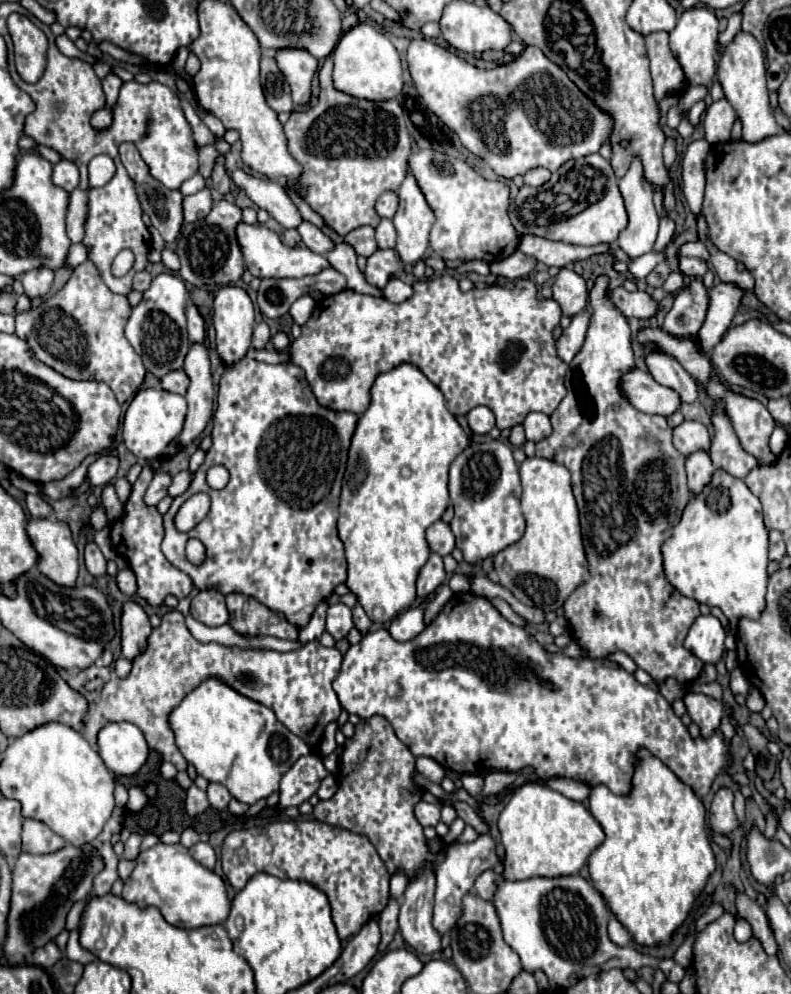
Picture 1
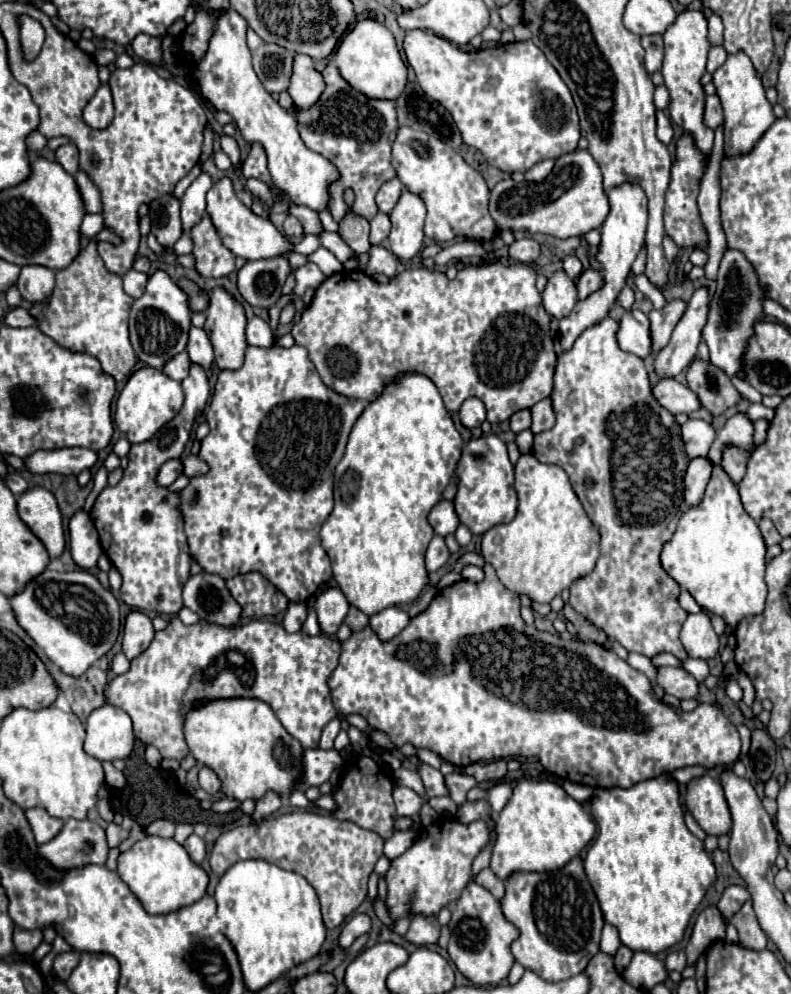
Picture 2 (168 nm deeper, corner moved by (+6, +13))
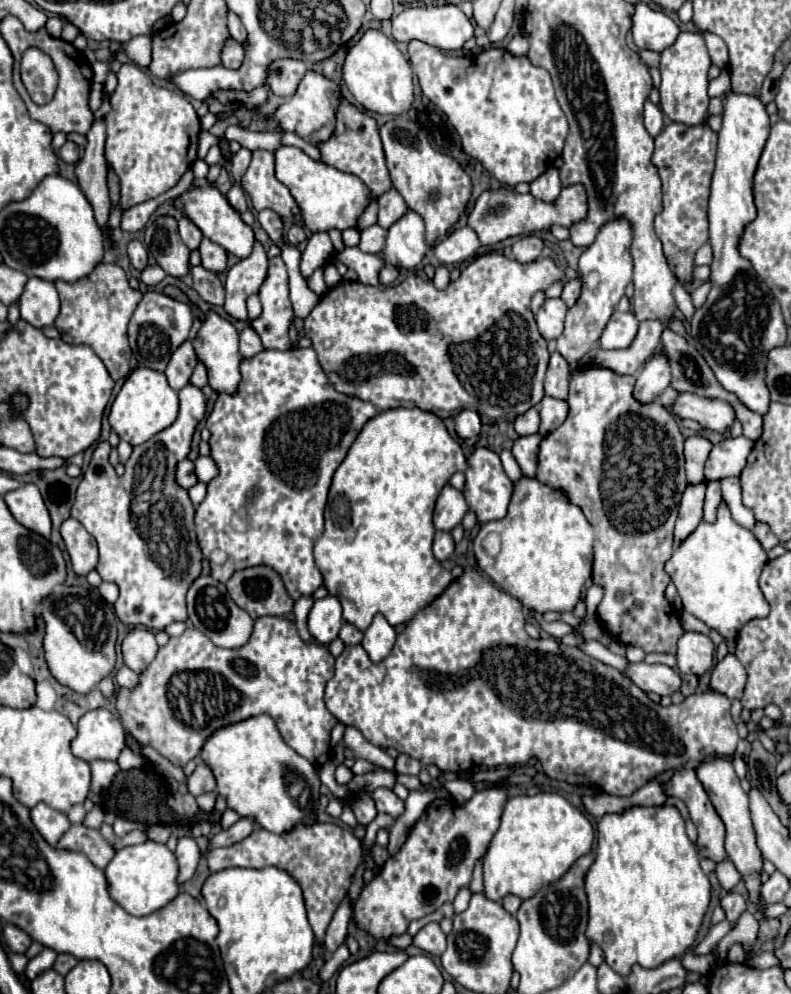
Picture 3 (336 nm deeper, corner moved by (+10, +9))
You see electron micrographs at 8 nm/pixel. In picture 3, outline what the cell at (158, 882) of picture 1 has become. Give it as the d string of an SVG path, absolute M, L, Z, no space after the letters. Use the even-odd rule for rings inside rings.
M148 840L146 844L120 848L104 870L110 898L132 916L148 916L164 908L172 898L176 898L176 894L180 892L180 886L176 884L176 874L178 866L174 854L166 848L166 844L152 840Z

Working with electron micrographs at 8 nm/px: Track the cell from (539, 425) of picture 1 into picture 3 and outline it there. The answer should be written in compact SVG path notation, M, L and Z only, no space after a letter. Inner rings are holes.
M544 398L540 402L540 418L542 418L542 424L540 424L540 434L546 436L550 434L552 430L556 430L568 416L568 402L566 400L558 400L558 398Z

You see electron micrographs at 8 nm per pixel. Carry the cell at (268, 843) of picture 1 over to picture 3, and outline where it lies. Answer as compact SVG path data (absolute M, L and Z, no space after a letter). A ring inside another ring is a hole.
M314 824L314 826L296 826L290 834L272 834L264 828L256 828L248 838L242 842L216 848L208 854L208 868L210 872L218 872L232 866L242 868L266 868L276 866L288 872L304 892L304 904L308 912L308 920L314 932L314 940L322 944L326 928L336 912L336 906L348 894L350 878L356 866L362 862L362 844L350 832L336 824Z

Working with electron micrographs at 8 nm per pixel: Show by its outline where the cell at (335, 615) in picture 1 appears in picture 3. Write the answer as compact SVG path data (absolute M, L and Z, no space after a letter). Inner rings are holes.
M336 596L314 600L314 606L308 614L308 630L318 640L318 644L328 646L334 638L338 638L342 624L342 606Z

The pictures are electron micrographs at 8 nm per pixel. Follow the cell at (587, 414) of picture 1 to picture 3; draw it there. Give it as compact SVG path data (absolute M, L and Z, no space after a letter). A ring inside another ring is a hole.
M584 370L584 374L572 374L568 386L570 414L560 428L544 436L536 478L566 494L594 528L592 580L604 588L604 598L596 612L608 632L620 642L638 646L644 652L676 654L676 642L684 630L678 612L664 598L664 590L670 582L664 564L672 556L678 504L688 486L684 474L684 438L674 416L664 406L658 402L644 406L632 398L634 382L632 376L612 374L612 370Z

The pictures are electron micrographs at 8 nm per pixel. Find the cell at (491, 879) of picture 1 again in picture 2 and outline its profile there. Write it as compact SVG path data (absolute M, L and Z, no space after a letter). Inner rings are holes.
M484 868L482 872L478 872L478 876L474 878L474 882L480 884L480 886L484 886L486 890L490 890L492 896L498 898L498 900L504 896L504 880L500 880L490 868Z

